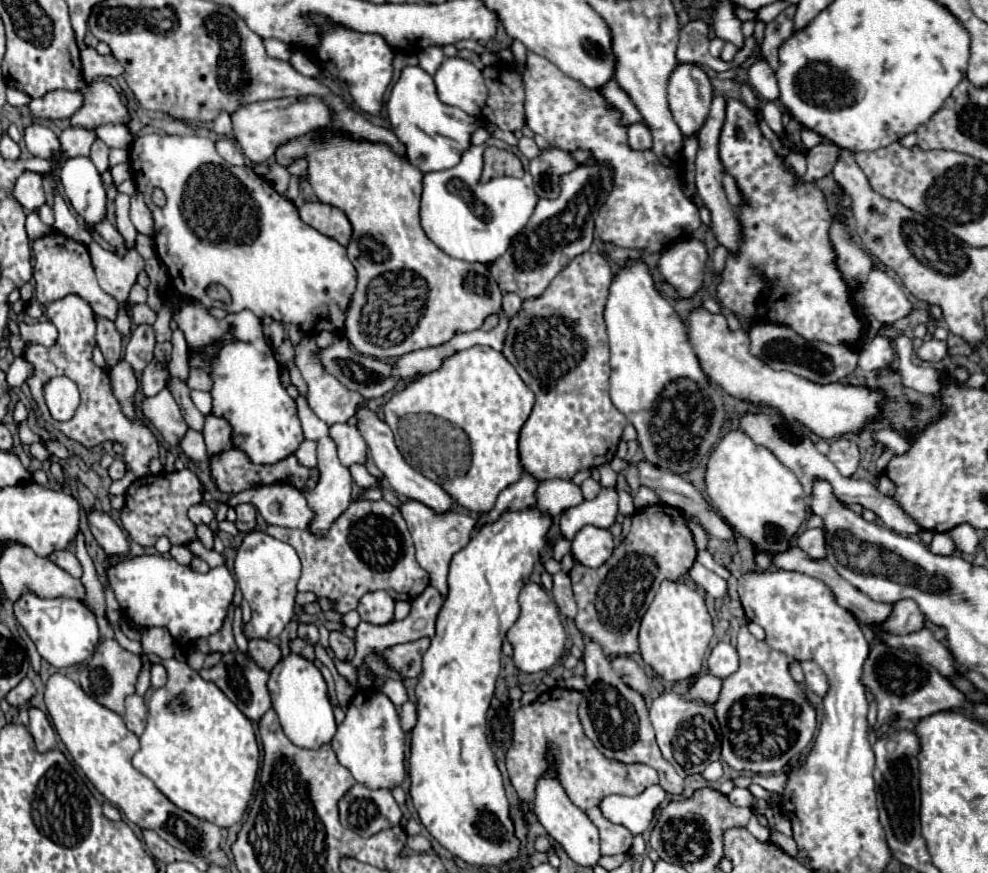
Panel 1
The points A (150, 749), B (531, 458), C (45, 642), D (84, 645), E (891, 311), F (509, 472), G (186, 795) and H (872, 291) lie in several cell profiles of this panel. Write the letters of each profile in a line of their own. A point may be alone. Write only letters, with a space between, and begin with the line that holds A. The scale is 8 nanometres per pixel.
A G
B
C D
E H
F

